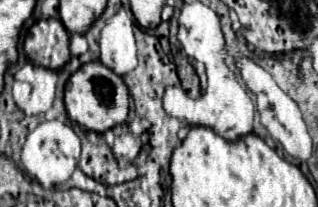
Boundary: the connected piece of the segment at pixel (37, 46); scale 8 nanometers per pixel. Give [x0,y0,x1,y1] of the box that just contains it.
[24,18,70,70]

